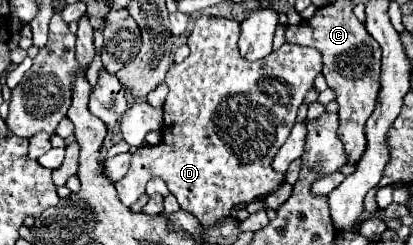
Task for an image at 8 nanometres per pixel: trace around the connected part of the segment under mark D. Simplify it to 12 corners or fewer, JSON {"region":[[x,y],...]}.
{"region":[[199,16],[167,72],[157,146],[115,184],[165,180],[203,228],[275,192],[271,160],[321,74],[315,48],[239,56]]}

